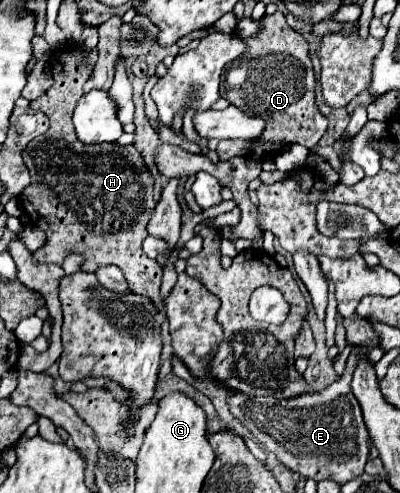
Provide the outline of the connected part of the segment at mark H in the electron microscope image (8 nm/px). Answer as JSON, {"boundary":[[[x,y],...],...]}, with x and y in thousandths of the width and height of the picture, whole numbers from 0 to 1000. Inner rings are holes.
{"boundary":[[[195,93],[180,101],[215,114],[215,122],[200,126],[170,97],[135,101],[120,122],[135,170],[110,195],[75,207],[75,219],[110,223],[125,239],[125,264],[85,280],[60,308],[80,373],[55,389],[50,414],[80,454],[115,475],[115,495],[80,511],[80,527],[90,535],[155,540],[170,515],[200,515],[210,523],[210,552],[235,552],[260,535],[290,535],[310,552],[330,592],[360,596],[400,621],[405,540],[355,507],[355,491],[370,479],[365,458],[390,422],[385,357],[335,296],[300,296],[290,288],[210,292],[195,284],[180,256],[180,223],[210,193],[208,174],[230,150],[240,101],[205,101]]]}

